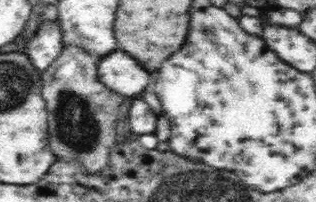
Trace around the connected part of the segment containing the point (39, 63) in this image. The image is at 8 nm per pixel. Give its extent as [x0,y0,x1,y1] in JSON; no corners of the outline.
[24,22,62,73]

